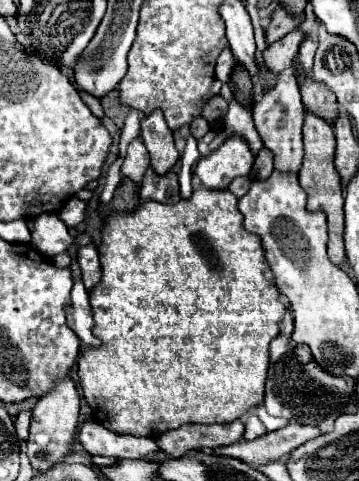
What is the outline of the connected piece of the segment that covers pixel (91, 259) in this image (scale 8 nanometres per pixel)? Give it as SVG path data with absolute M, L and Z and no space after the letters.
M94 243L78 247L78 265L82 271L82 281L90 291L100 281L100 261Z

